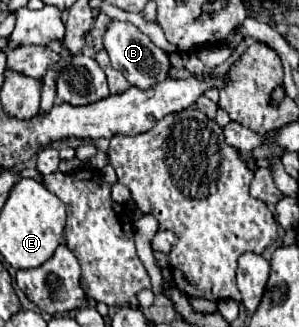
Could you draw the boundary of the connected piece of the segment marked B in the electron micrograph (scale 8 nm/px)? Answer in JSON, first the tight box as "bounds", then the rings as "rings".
{"bounds":[103,21,171,89],"rings":[[[121,21],[109,23],[109,27],[103,35],[103,45],[111,57],[111,65],[117,71],[121,71],[131,85],[135,85],[139,89],[151,89],[153,85],[165,81],[169,77],[169,69],[171,69],[169,55],[163,49],[155,47],[155,43],[131,23],[121,23]]]}

